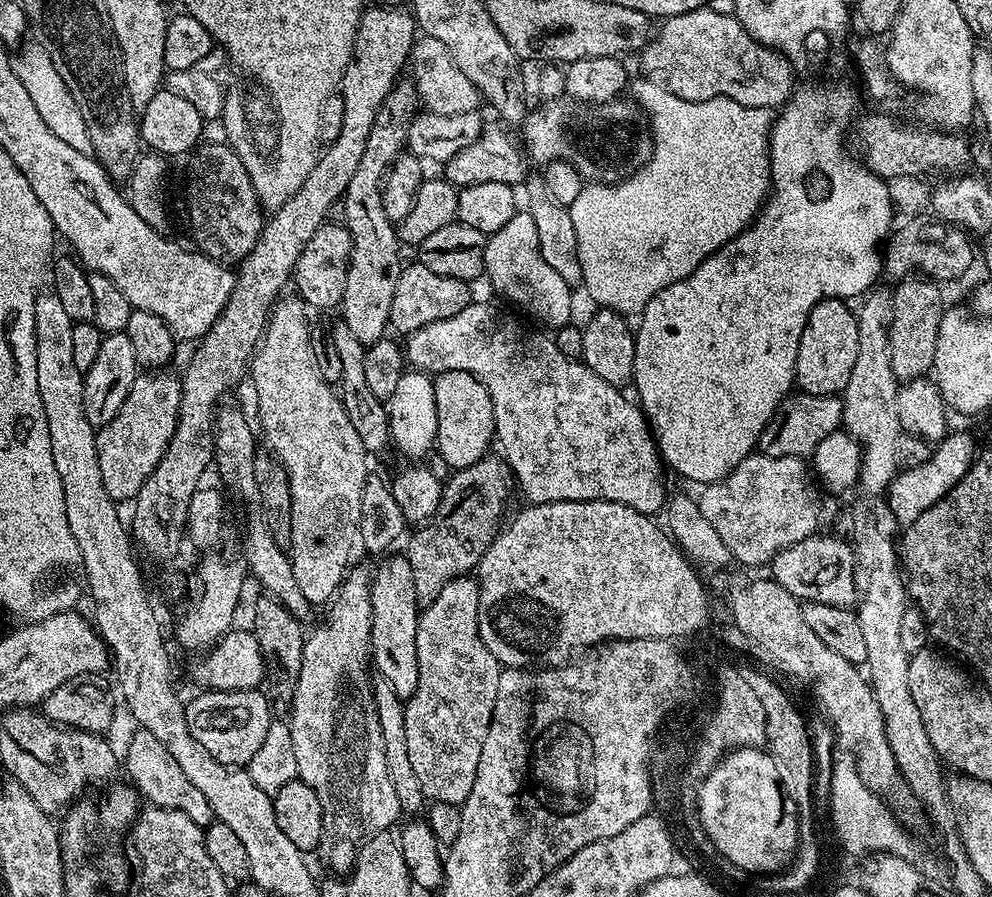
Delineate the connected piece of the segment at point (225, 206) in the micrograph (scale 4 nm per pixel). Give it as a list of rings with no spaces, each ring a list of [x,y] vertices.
[[[201,143],[191,153],[192,161],[188,164],[188,177],[184,180],[184,200],[188,203],[188,224],[192,227],[192,236],[196,239],[195,247],[208,255],[212,260],[221,262],[239,262],[250,255],[264,228],[265,213],[256,203],[256,191],[252,189],[250,174],[246,174],[246,166],[242,166],[242,158],[228,145]]]

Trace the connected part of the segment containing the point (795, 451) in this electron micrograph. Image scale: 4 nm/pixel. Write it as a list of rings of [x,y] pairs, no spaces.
[[[793,391],[781,400],[770,422],[760,435],[759,451],[774,458],[799,456],[808,458],[827,435],[841,427],[844,402],[839,395],[819,396],[809,392]]]

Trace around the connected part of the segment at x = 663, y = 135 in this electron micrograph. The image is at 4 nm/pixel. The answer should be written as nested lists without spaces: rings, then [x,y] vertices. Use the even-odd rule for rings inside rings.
[[[652,78],[644,80],[633,79],[630,92],[637,104],[644,110],[650,125],[650,139],[652,154],[642,167],[636,169],[631,176],[619,182],[588,182],[583,185],[578,198],[567,206],[570,218],[574,222],[574,230],[578,234],[588,232],[604,232],[604,236],[592,236],[586,240],[586,264],[591,269],[590,276],[593,280],[587,281],[588,292],[597,300],[600,308],[609,308],[611,312],[619,312],[625,318],[639,317],[643,312],[646,302],[658,294],[666,286],[686,278],[710,254],[714,254],[723,244],[732,240],[743,228],[747,228],[756,219],[769,191],[772,182],[770,158],[768,157],[768,134],[772,131],[773,113],[767,108],[747,108],[725,96],[710,98],[709,100],[683,100],[678,98],[663,83]]]

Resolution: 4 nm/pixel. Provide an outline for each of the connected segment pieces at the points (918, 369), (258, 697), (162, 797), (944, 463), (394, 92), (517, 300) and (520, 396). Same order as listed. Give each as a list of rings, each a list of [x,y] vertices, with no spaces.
[[[905,278],[892,292],[892,324],[888,341],[892,347],[892,369],[897,381],[918,380],[932,372],[934,350],[938,346],[938,326],[946,311],[941,285],[931,278]]]
[[[204,690],[186,704],[186,715],[190,734],[210,754],[223,764],[247,766],[250,758],[258,754],[258,746],[266,738],[266,730],[274,723],[274,716],[268,713],[269,697],[263,691],[213,692]]]
[[[136,730],[136,733],[128,740],[128,753],[125,756],[123,753],[122,764],[123,767],[124,764],[128,767],[127,779],[132,787],[151,807],[181,811],[202,829],[214,823],[212,807],[210,802],[206,802],[202,790],[198,790],[198,786],[194,786],[194,782],[190,782],[190,778],[182,774],[178,762],[170,758],[170,750],[166,750],[166,746],[162,746],[162,742],[154,738],[154,734]]]
[[[964,430],[955,432],[949,433],[939,441],[930,458],[922,462],[921,466],[905,468],[892,480],[886,493],[886,501],[888,500],[888,506],[893,516],[901,523],[901,527],[908,527],[917,520],[919,514],[940,501],[971,468],[976,454],[974,440]]]
[[[400,78],[389,91],[384,104],[377,112],[370,138],[366,142],[366,154],[350,178],[343,194],[348,219],[346,227],[352,235],[352,253],[348,259],[346,286],[338,305],[342,322],[350,326],[354,338],[365,346],[385,339],[390,328],[390,305],[394,303],[394,286],[398,286],[400,269],[400,250],[402,243],[397,236],[397,225],[386,218],[382,207],[382,188],[384,178],[394,161],[405,151],[408,139],[408,127],[418,115],[418,97],[416,86],[411,79]]]
[[[518,210],[502,226],[501,230],[491,233],[484,248],[485,275],[490,278],[496,296],[508,300],[534,319],[550,327],[550,330],[563,328],[571,323],[572,286],[546,263],[538,249],[538,232],[533,216],[526,210]]]
[[[471,303],[466,306],[466,310],[454,314],[454,318],[446,318],[442,322],[422,326],[417,332],[411,333],[407,340],[406,360],[413,369],[429,374],[462,370],[463,372],[474,374],[480,379],[482,386],[486,386],[494,406],[494,418],[496,419],[495,439],[498,441],[498,448],[500,444],[501,450],[499,449],[499,451],[502,453],[508,467],[512,469],[515,483],[520,483],[520,488],[524,491],[526,498],[525,501],[534,504],[549,504],[559,500],[595,500],[599,497],[601,500],[617,500],[620,504],[625,504],[634,510],[649,514],[659,513],[663,509],[666,501],[666,491],[664,492],[664,484],[660,478],[660,468],[662,469],[660,449],[656,447],[656,437],[652,435],[652,429],[648,427],[648,420],[644,416],[639,403],[632,398],[627,400],[623,396],[625,393],[621,389],[610,386],[610,382],[602,382],[602,378],[598,378],[598,374],[594,374],[594,370],[590,370],[583,362],[566,358],[566,354],[562,354],[562,350],[558,350],[556,341],[551,335],[532,336],[530,329],[523,328],[514,317],[507,316],[504,312],[499,312],[496,306]]]

